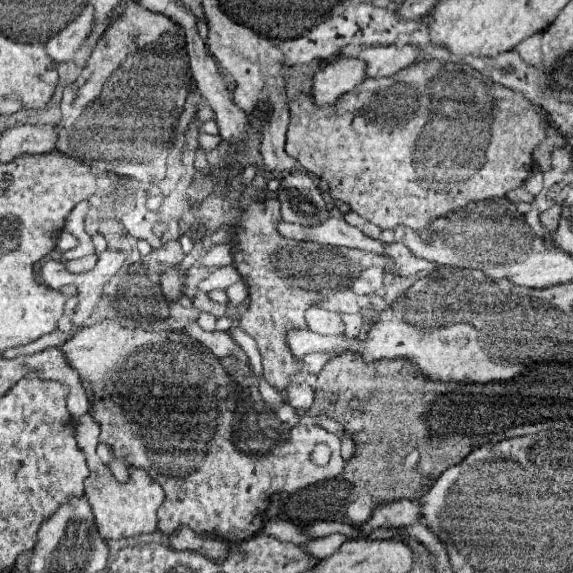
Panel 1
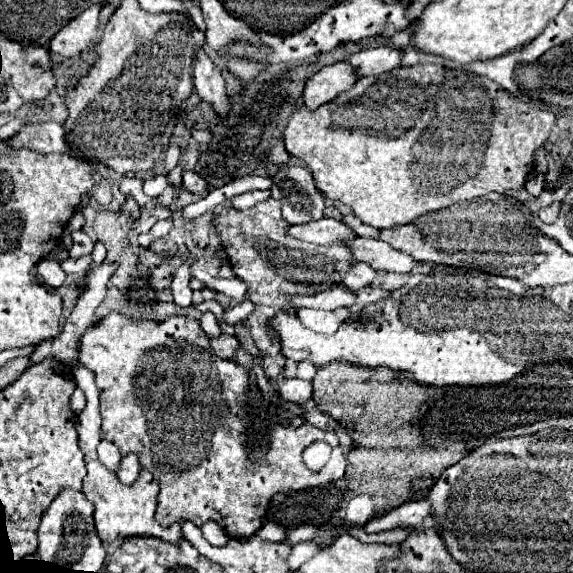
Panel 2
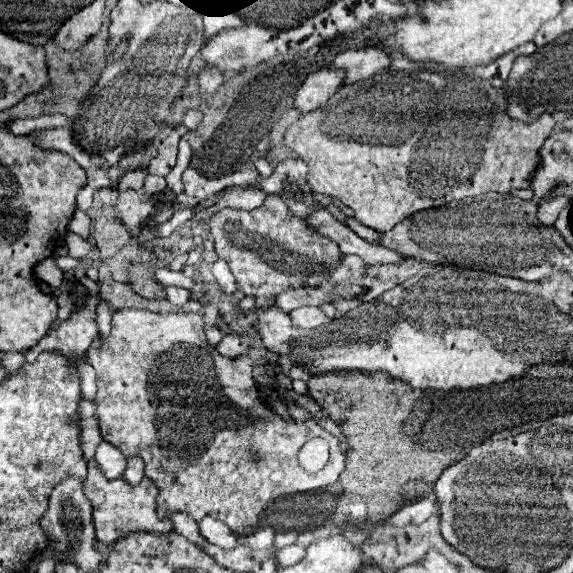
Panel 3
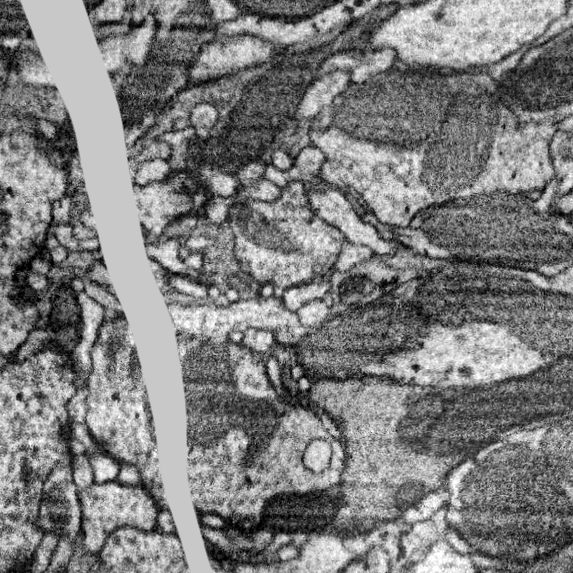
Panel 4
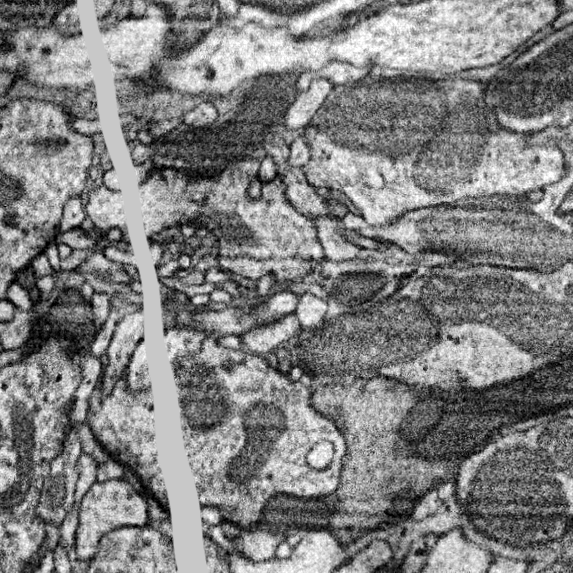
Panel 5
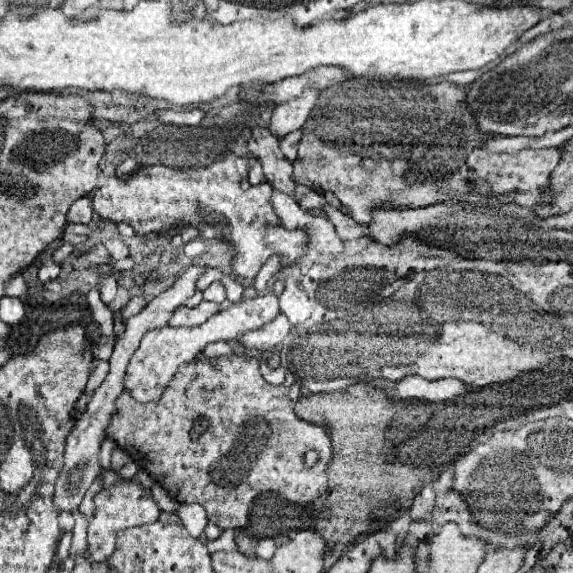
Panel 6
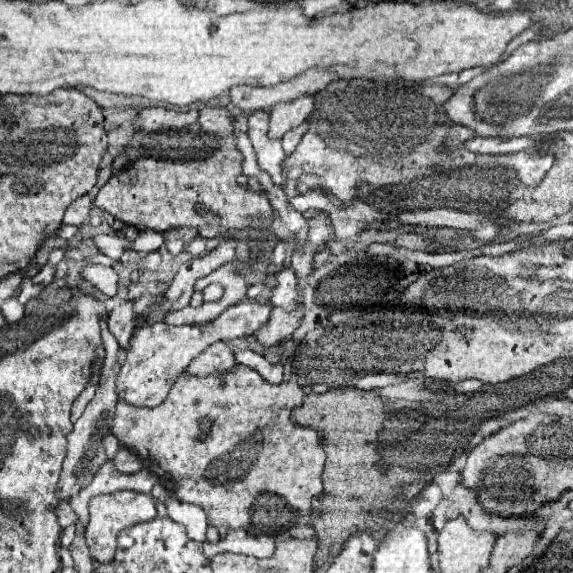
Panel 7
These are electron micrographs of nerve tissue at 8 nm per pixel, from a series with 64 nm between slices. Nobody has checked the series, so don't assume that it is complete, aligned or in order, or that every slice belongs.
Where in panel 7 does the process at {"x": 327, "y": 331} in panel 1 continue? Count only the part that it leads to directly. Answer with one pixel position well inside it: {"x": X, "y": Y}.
{"x": 285, "y": 295}

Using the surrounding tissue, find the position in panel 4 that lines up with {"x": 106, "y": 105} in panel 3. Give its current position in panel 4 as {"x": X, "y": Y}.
{"x": 126, "y": 100}

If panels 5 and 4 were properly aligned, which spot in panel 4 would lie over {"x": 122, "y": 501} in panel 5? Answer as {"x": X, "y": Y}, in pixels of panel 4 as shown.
{"x": 125, "y": 501}

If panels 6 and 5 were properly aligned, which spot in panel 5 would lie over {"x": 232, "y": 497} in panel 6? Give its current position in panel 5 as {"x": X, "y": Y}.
{"x": 244, "y": 495}

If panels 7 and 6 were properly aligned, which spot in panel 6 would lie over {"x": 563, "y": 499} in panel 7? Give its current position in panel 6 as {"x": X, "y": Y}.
{"x": 563, "y": 499}

